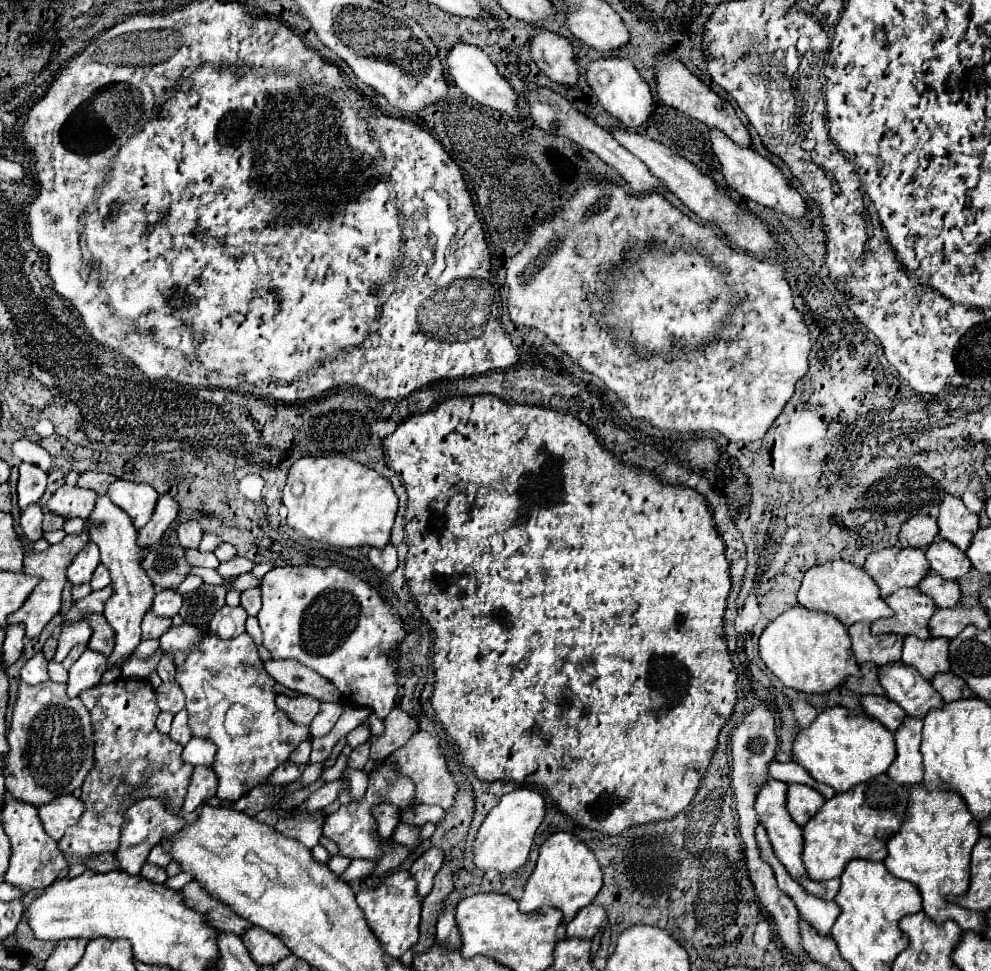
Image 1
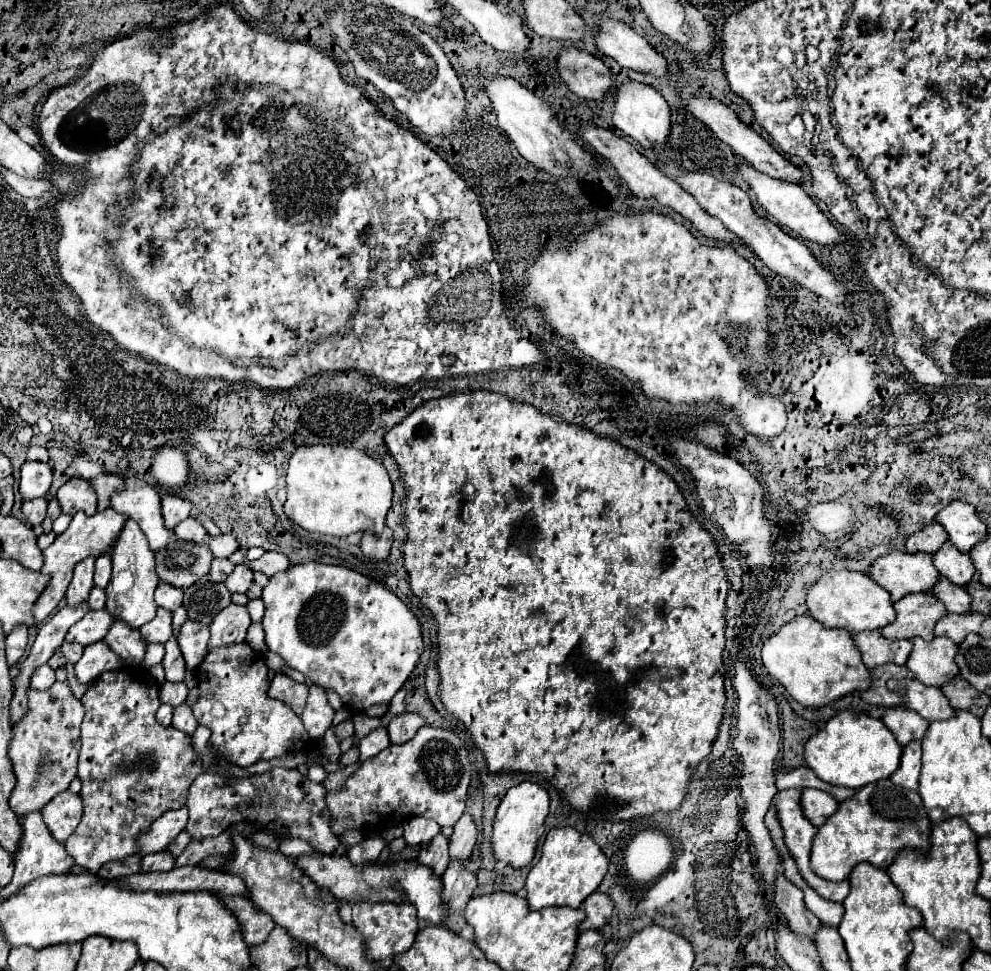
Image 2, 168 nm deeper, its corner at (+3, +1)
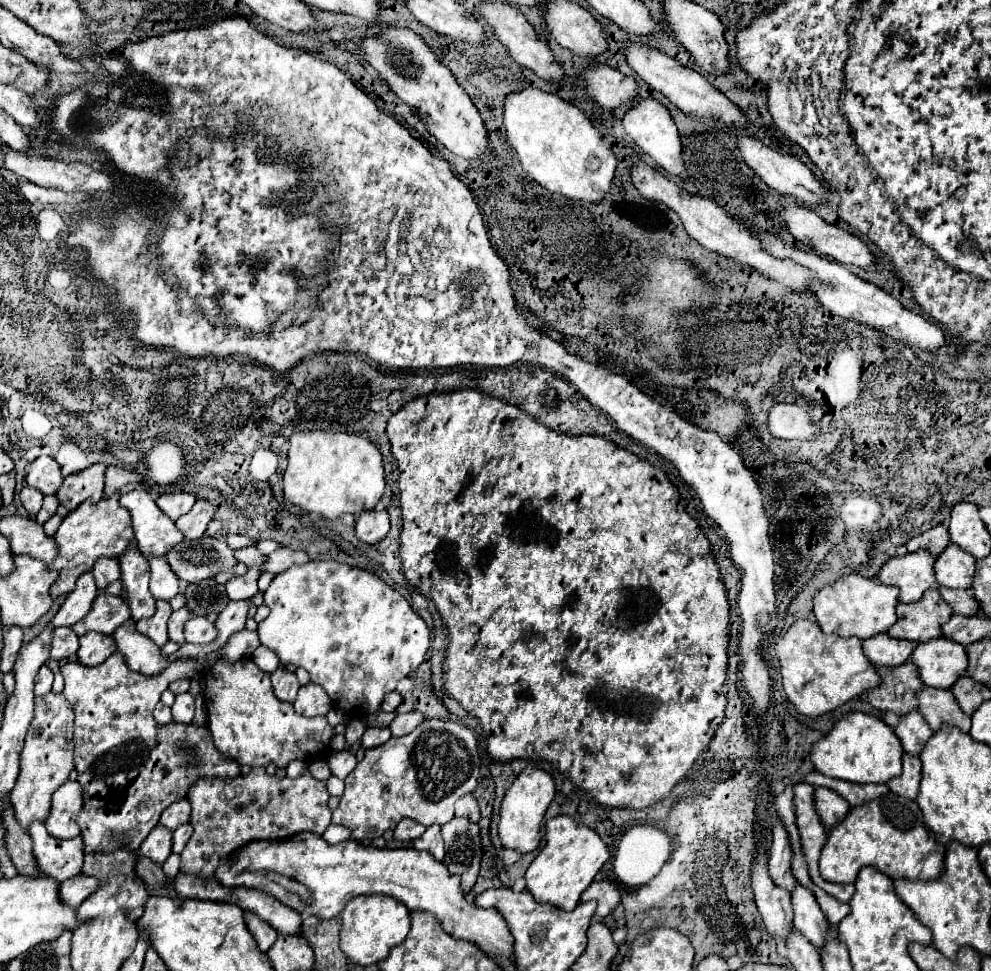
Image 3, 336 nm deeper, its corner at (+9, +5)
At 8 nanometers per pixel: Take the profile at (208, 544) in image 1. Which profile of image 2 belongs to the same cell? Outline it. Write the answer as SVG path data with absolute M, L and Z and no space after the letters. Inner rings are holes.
M218 534L218 536L212 536L206 546L210 548L210 552L214 554L214 558L228 558L234 550L238 550L238 542L228 536L228 534Z

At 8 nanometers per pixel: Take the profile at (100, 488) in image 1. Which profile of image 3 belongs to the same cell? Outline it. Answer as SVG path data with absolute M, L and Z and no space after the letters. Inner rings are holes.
M108 466L104 496L112 496L116 492L120 492L120 494L132 492L140 482L142 482L142 476L138 472L126 470L122 466Z

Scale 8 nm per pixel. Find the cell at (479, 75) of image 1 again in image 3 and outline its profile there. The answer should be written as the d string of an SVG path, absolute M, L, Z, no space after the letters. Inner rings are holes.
M526 88L506 98L504 126L508 130L508 142L518 152L522 168L548 192L562 194L570 200L582 200L582 202L602 202L604 196L610 192L618 164L616 154L612 152L610 142L592 126L590 118L572 102L566 102L560 96L542 92L538 88Z

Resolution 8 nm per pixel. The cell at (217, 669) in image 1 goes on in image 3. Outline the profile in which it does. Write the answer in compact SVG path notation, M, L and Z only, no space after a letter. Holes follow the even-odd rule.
M242 658L236 664L228 664L224 660L218 660L212 664L206 672L206 690L204 690L204 702L208 710L208 728L212 732L214 746L228 758L240 762L240 766L250 768L266 768L268 764L274 764L276 768L286 768L292 760L316 760L324 758L330 752L330 740L334 736L334 728L328 724L326 718L306 718L294 712L294 706L288 702L282 702L274 696L270 674L262 672L252 658Z

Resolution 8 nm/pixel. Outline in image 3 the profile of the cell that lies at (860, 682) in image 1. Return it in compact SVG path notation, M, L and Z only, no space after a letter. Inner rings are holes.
M908 660L898 668L878 668L882 684L876 690L868 690L864 698L880 712L894 712L906 716L918 708L916 692L926 688L918 676L918 668Z

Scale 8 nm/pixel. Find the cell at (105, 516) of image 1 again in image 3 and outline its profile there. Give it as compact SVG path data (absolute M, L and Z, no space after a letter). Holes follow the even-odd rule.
M130 546L124 556L118 558L120 568L122 568L122 586L124 594L122 598L128 602L132 620L142 620L150 618L156 610L156 600L148 590L148 560L138 552L136 546Z

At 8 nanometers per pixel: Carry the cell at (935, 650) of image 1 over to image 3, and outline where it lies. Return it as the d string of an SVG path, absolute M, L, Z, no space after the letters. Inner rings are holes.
M948 638L916 644L912 662L918 666L922 682L934 688L952 688L968 670L968 654L964 646Z

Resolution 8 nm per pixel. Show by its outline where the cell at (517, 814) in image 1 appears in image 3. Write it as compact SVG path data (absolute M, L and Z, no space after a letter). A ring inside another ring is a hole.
M524 768L520 776L514 780L510 790L506 792L502 800L502 810L500 810L500 824L498 824L498 834L504 844L504 848L518 850L522 854L532 852L540 846L540 824L544 820L544 814L554 800L556 794L556 784L554 778L540 768Z

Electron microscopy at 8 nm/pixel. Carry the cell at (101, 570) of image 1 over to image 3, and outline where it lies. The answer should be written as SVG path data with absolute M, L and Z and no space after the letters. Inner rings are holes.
M118 558L100 560L100 562L96 562L92 574L96 578L98 590L104 590L110 582L116 582L120 578L120 560Z

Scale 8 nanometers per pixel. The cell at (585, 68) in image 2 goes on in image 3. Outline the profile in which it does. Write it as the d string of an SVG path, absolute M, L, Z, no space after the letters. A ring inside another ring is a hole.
M592 64L582 76L586 80L588 96L594 98L602 108L620 108L638 96L636 80L606 64Z

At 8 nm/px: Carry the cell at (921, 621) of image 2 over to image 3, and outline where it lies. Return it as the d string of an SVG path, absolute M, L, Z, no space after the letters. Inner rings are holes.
M938 586L926 590L924 598L914 604L898 604L898 622L888 630L892 638L912 642L928 642L942 636L942 624L952 616L952 608L944 602Z

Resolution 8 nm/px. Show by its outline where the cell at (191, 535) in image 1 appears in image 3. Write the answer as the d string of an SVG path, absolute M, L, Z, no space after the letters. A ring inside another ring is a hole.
M196 500L196 504L192 506L192 510L184 516L180 516L176 520L178 530L188 538L188 540L196 540L200 536L204 536L208 522L214 518L214 506L208 500Z

